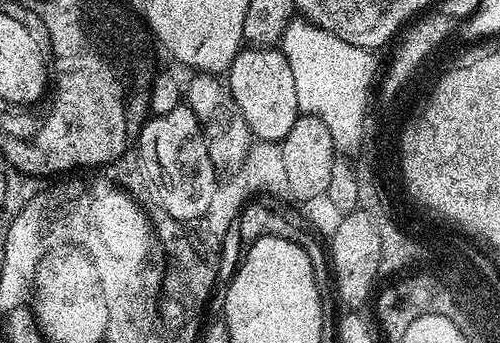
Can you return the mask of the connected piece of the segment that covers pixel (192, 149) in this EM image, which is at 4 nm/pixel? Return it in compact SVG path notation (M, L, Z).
M182 103L174 107L174 111L166 111L166 115L149 116L149 121L140 129L138 147L142 151L142 159L146 159L146 171L154 178L160 192L160 202L174 219L185 223L199 222L207 213L207 208L213 202L214 191L218 184L218 166L208 157L208 148L202 127L188 104Z

